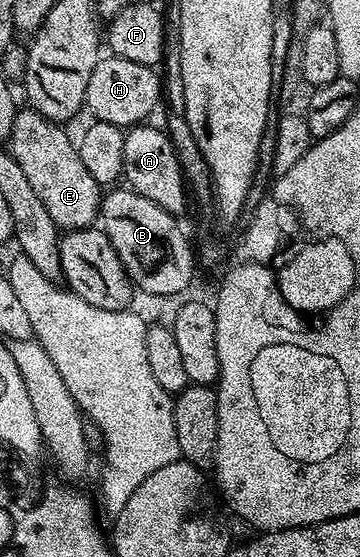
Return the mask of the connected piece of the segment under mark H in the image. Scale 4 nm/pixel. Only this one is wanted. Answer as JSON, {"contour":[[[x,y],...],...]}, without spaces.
{"contour":[[[114,55],[100,56],[93,75],[89,75],[86,108],[97,121],[113,123],[120,127],[134,127],[146,122],[147,117],[161,105],[161,77],[152,66],[133,63],[133,59],[121,59]]]}

